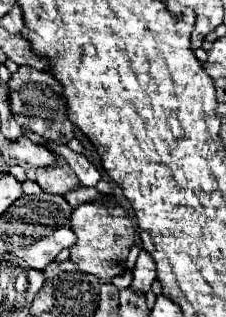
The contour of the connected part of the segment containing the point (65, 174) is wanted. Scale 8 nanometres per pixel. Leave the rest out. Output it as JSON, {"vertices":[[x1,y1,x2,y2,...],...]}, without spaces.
{"vertices":[[61,157,55,167,47,167,37,171,35,179,45,193,55,193,55,195,65,195,71,189,81,187,81,181,73,173,73,169,67,165,67,161]]}

